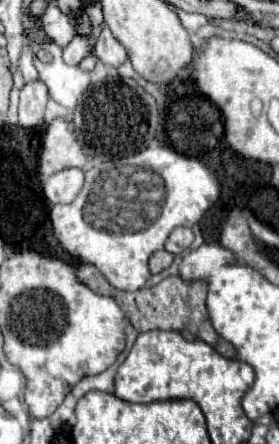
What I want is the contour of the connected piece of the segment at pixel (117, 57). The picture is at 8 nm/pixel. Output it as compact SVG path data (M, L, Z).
M107 26L101 28L101 34L93 50L95 50L95 56L107 66L121 66L123 62L127 62L125 48L111 36L111 30Z

